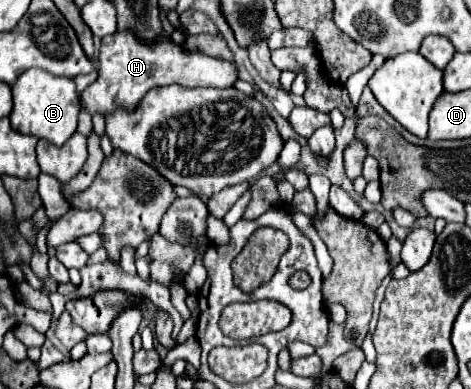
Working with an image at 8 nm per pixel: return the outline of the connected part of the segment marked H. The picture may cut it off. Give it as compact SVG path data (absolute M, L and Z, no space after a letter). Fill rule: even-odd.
M115 32L113 36L105 36L99 52L99 78L91 86L81 92L81 106L93 114L113 114L117 108L135 110L141 98L155 86L167 86L171 82L179 82L181 86L215 86L227 88L237 80L237 66L227 60L217 60L205 56L201 52L187 52L171 38L163 36L155 46L139 46L135 36L129 32Z

